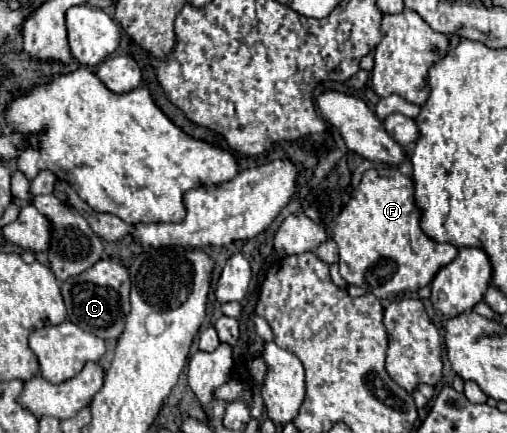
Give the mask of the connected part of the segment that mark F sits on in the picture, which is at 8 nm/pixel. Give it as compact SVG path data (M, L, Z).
M396 167L368 169L354 197L344 205L340 215L332 223L332 237L340 249L340 275L356 287L374 293L378 299L390 299L390 295L416 293L420 287L428 285L440 267L448 265L458 249L450 243L436 243L428 239L420 229L420 211L414 205L414 183L410 177L402 175Z

